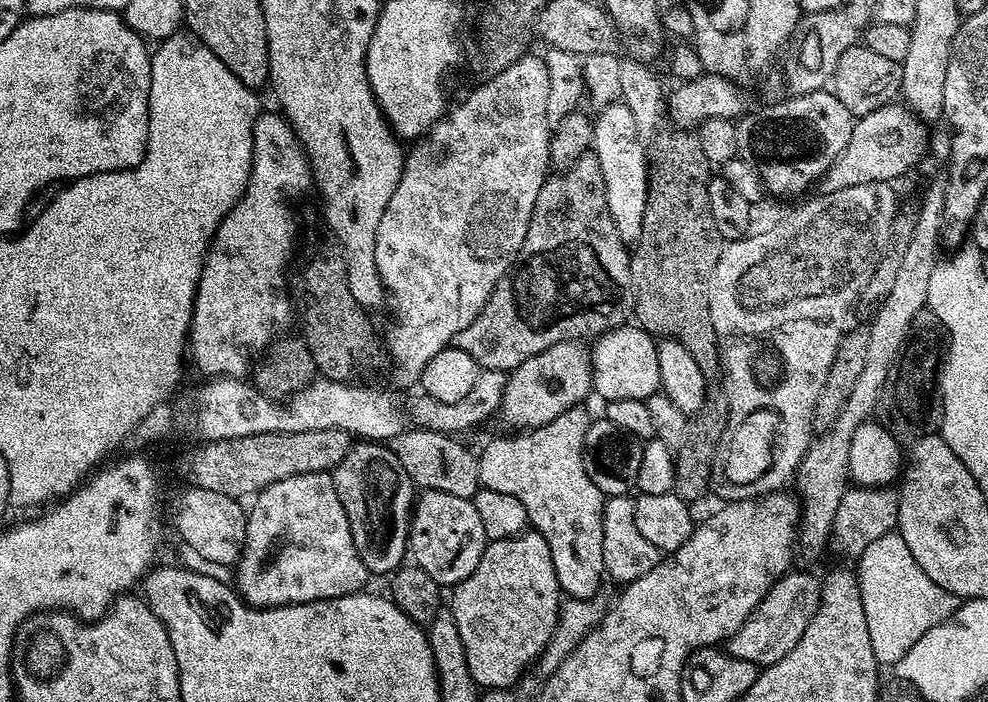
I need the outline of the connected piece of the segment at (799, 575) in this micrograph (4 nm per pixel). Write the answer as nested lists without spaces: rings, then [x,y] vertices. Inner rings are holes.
[[[785,572],[752,611],[751,618],[728,639],[728,655],[754,662],[757,666],[767,666],[786,658],[786,654],[798,646],[798,638],[806,634],[806,626],[810,626],[814,614],[820,609],[821,587],[821,581],[808,572]]]

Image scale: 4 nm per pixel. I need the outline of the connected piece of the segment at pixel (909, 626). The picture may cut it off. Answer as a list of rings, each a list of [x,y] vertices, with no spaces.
[[[888,532],[886,535],[870,542],[866,550],[858,558],[858,583],[860,586],[860,597],[866,614],[866,626],[870,630],[870,646],[874,650],[874,658],[877,665],[894,666],[934,626],[951,620],[958,607],[957,597],[942,590],[930,578],[926,578],[926,570],[914,562],[914,554],[910,554],[910,546],[896,532]]]

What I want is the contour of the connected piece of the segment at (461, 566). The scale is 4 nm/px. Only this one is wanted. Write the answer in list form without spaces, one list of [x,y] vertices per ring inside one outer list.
[[[427,490],[415,497],[408,526],[408,548],[410,556],[416,559],[413,560],[415,567],[426,570],[436,584],[455,586],[466,579],[474,566],[478,566],[485,543],[482,522],[471,500]]]

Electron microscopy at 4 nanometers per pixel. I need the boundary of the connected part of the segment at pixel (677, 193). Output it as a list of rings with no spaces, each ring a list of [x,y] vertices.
[[[661,131],[650,148],[648,197],[642,214],[642,234],[638,234],[630,252],[634,320],[645,332],[652,333],[653,337],[677,340],[686,346],[686,350],[690,350],[690,358],[698,362],[698,370],[702,370],[708,381],[716,382],[722,376],[722,353],[720,343],[716,341],[714,322],[710,318],[708,291],[714,266],[718,266],[722,241],[718,226],[714,226],[714,218],[710,214],[708,159],[706,154],[702,154],[702,145],[698,143],[695,131],[679,131]]]

